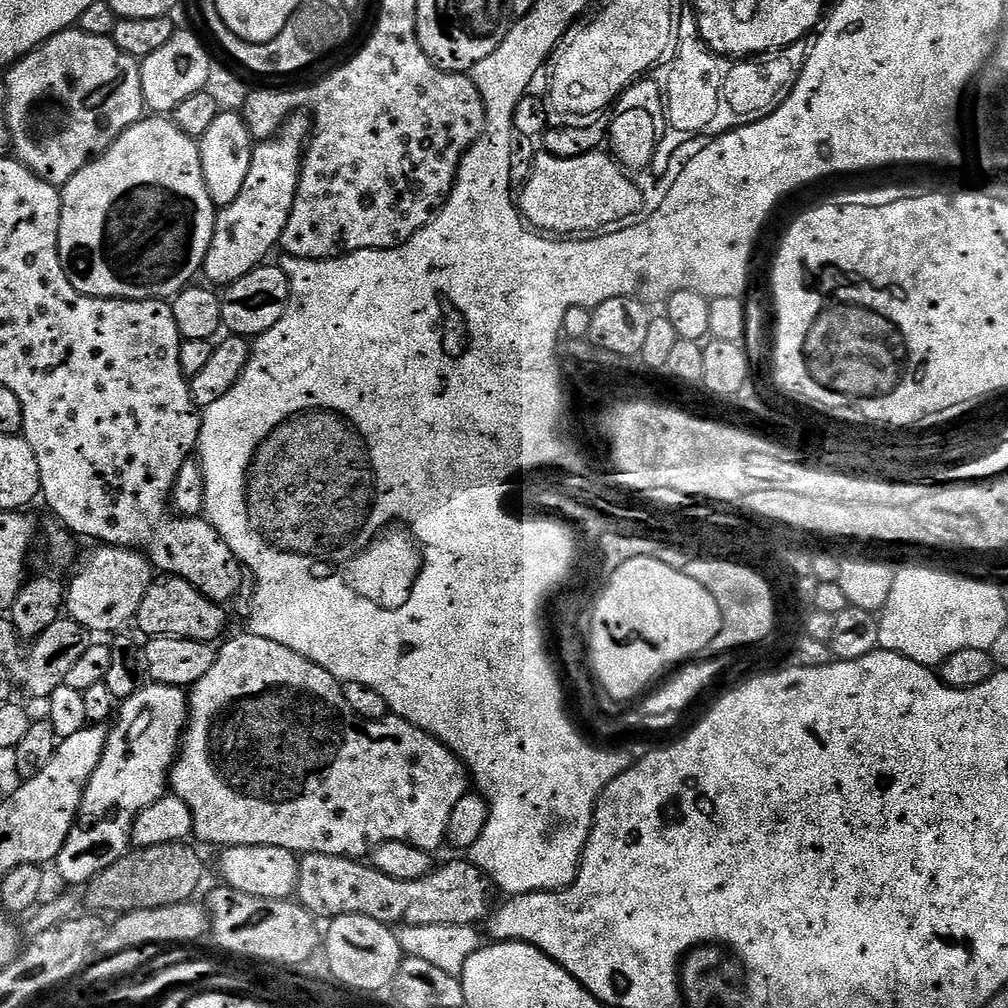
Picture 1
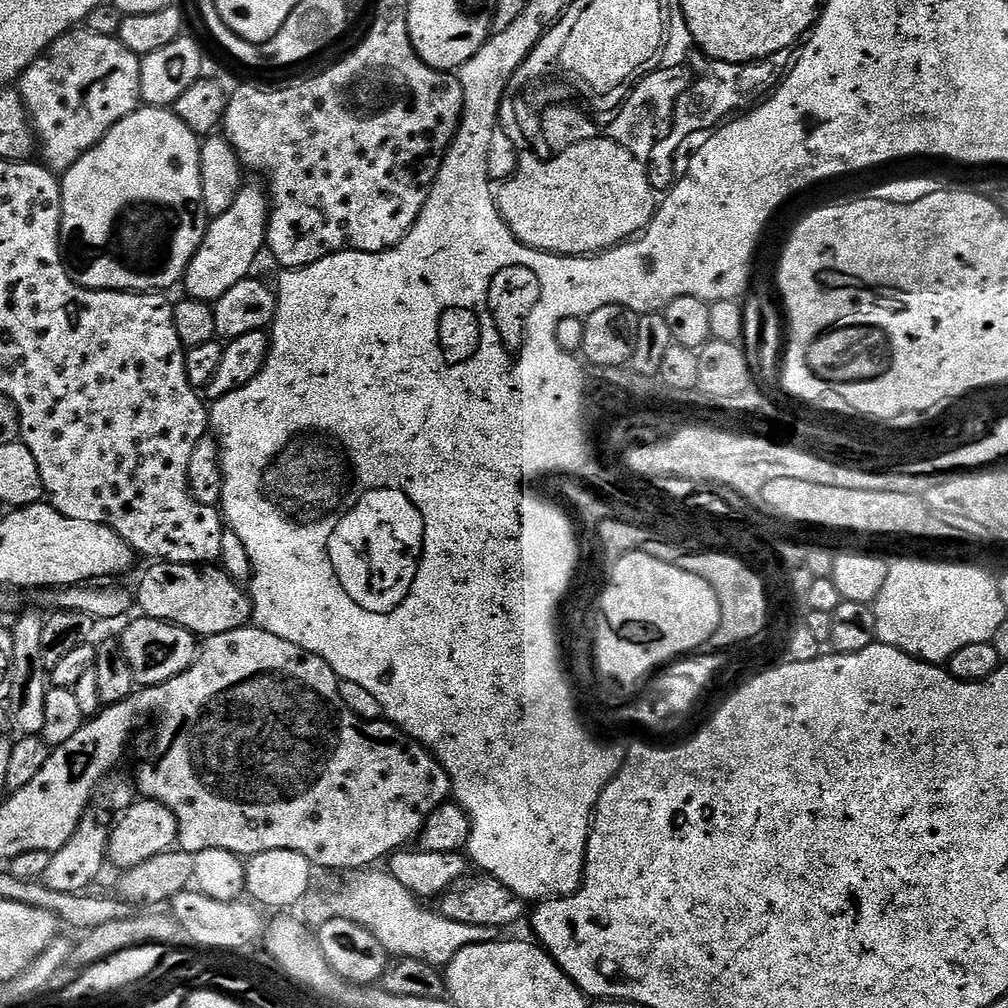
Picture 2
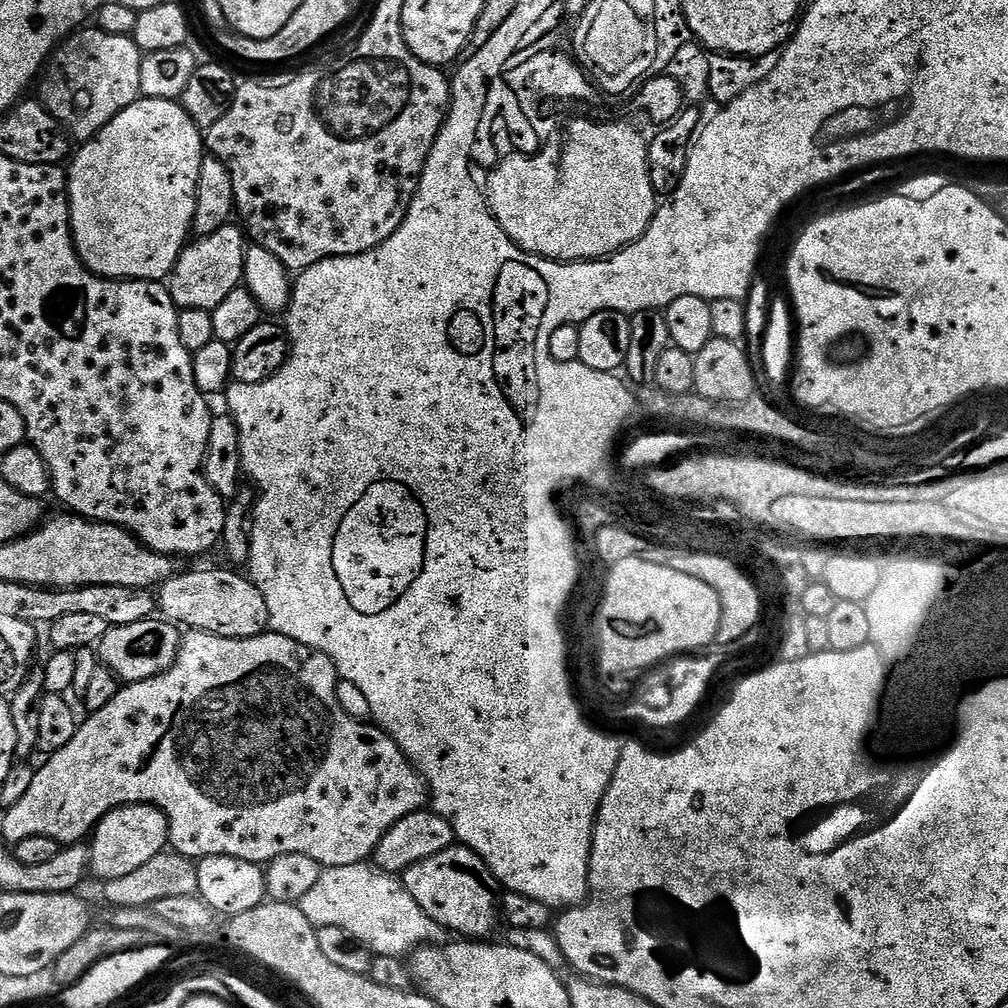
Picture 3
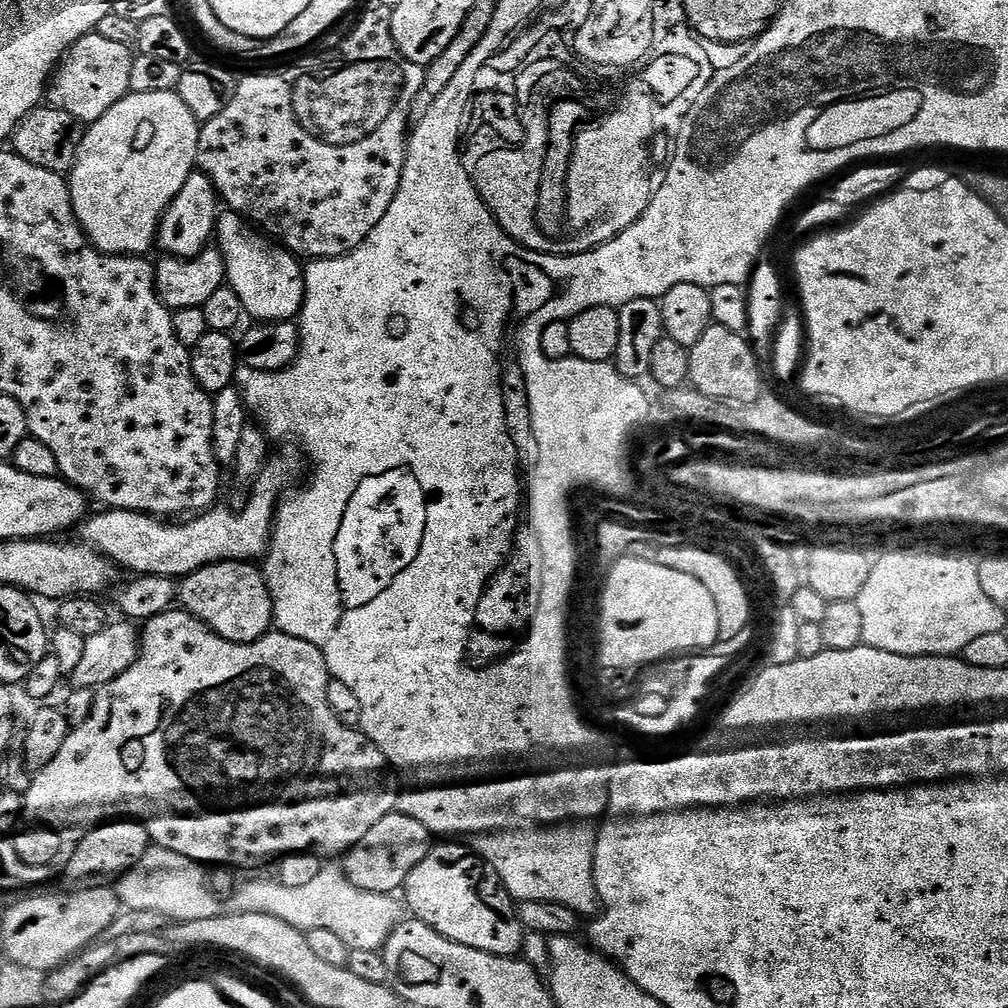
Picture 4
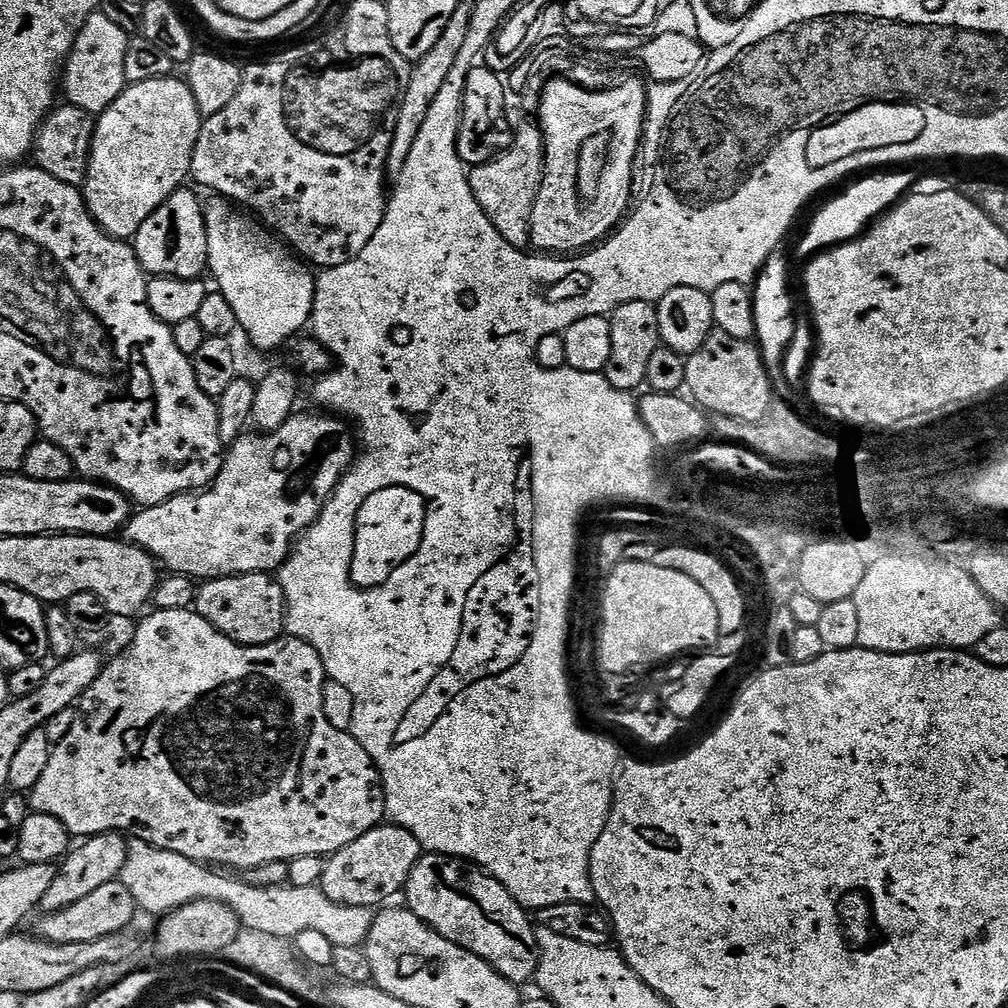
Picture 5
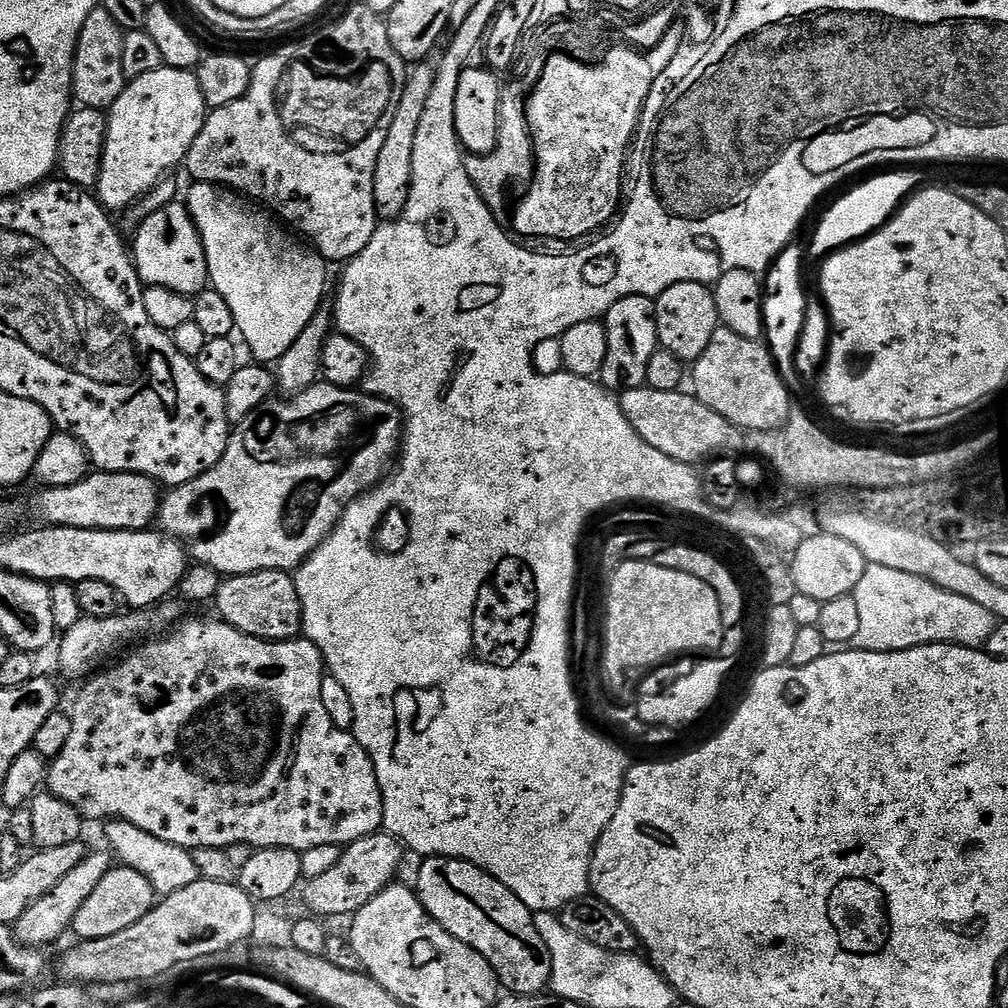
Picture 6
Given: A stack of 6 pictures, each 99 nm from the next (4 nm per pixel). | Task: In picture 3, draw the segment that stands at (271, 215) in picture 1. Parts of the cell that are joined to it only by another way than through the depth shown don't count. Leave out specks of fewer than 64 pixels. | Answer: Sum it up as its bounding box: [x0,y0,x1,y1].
[166,222,246,312]

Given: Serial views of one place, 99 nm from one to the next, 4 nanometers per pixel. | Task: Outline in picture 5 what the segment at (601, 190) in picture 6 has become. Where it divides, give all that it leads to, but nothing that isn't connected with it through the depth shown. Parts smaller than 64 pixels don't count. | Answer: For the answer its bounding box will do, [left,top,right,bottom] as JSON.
[534,68,654,254]

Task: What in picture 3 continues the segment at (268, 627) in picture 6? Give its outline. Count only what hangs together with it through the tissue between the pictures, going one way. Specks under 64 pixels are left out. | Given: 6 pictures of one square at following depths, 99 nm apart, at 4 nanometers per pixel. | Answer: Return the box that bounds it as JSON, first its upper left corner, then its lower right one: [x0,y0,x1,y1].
[158,568,268,640]

